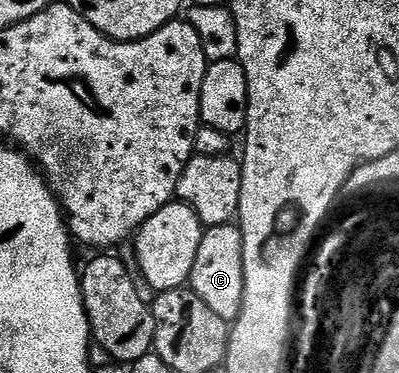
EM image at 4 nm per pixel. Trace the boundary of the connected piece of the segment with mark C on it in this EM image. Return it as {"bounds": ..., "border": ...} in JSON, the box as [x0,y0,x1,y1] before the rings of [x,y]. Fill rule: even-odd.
{"bounds":[189,223,245,322],"border":[[[234,223],[204,231],[201,246],[197,246],[197,262],[193,262],[189,287],[213,314],[217,314],[217,318],[233,322],[239,317],[245,294],[245,266],[243,232]]]}

